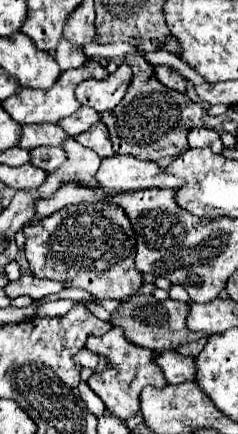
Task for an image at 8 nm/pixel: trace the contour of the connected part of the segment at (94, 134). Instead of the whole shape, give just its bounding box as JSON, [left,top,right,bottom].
[76,122,114,158]

